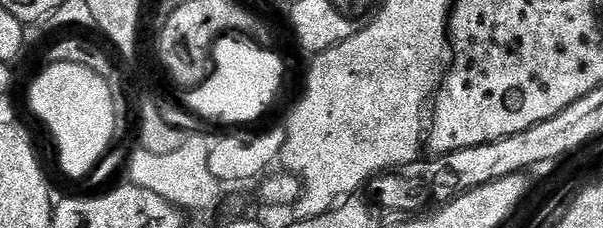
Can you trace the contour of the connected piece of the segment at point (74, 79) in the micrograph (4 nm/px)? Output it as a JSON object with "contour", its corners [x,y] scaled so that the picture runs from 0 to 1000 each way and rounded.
{"contour":[[[83,276],[80,294],[56,342],[48,386],[48,456],[88,592],[103,746],[114,772],[141,772],[172,693],[181,627],[194,596],[184,395],[177,360],[164,342],[158,307],[144,307],[144,289]]]}

